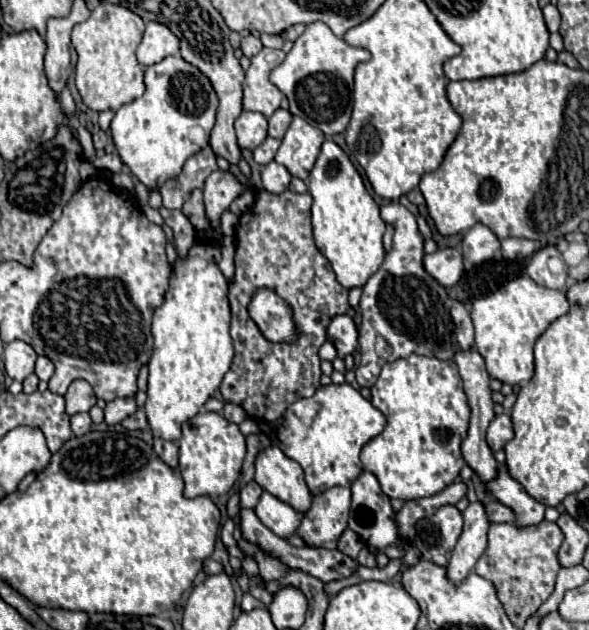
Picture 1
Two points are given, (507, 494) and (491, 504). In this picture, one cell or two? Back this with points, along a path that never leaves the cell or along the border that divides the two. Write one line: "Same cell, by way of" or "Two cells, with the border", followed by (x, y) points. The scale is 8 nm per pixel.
Two cells, with the border (494, 498), (497, 501), (500, 501), (503, 505), (510, 507), (515, 512), (515, 522)

